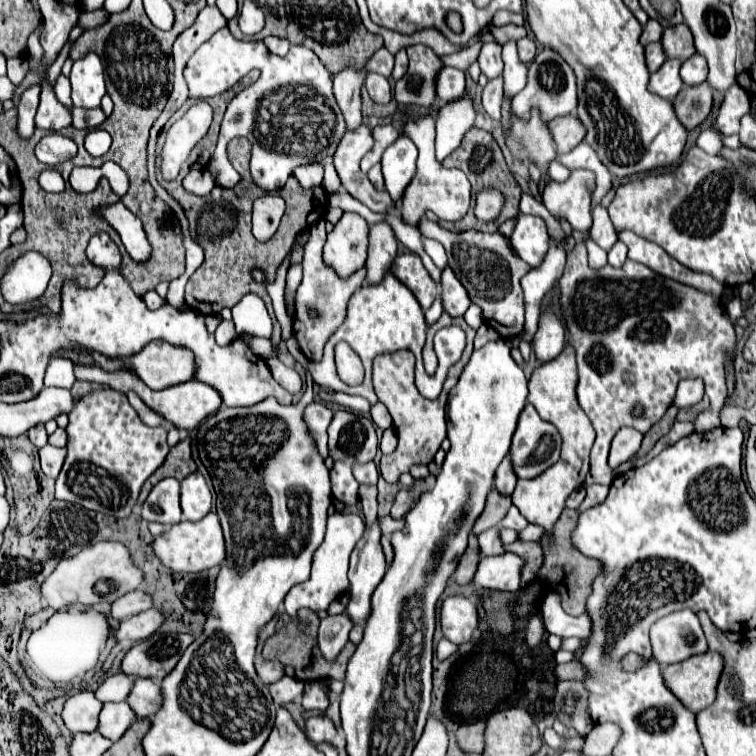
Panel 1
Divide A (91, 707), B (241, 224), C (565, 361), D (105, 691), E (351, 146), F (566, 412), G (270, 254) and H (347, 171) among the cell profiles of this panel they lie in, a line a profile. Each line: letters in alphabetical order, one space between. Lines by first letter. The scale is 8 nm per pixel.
A
B G
C F
D
E H

